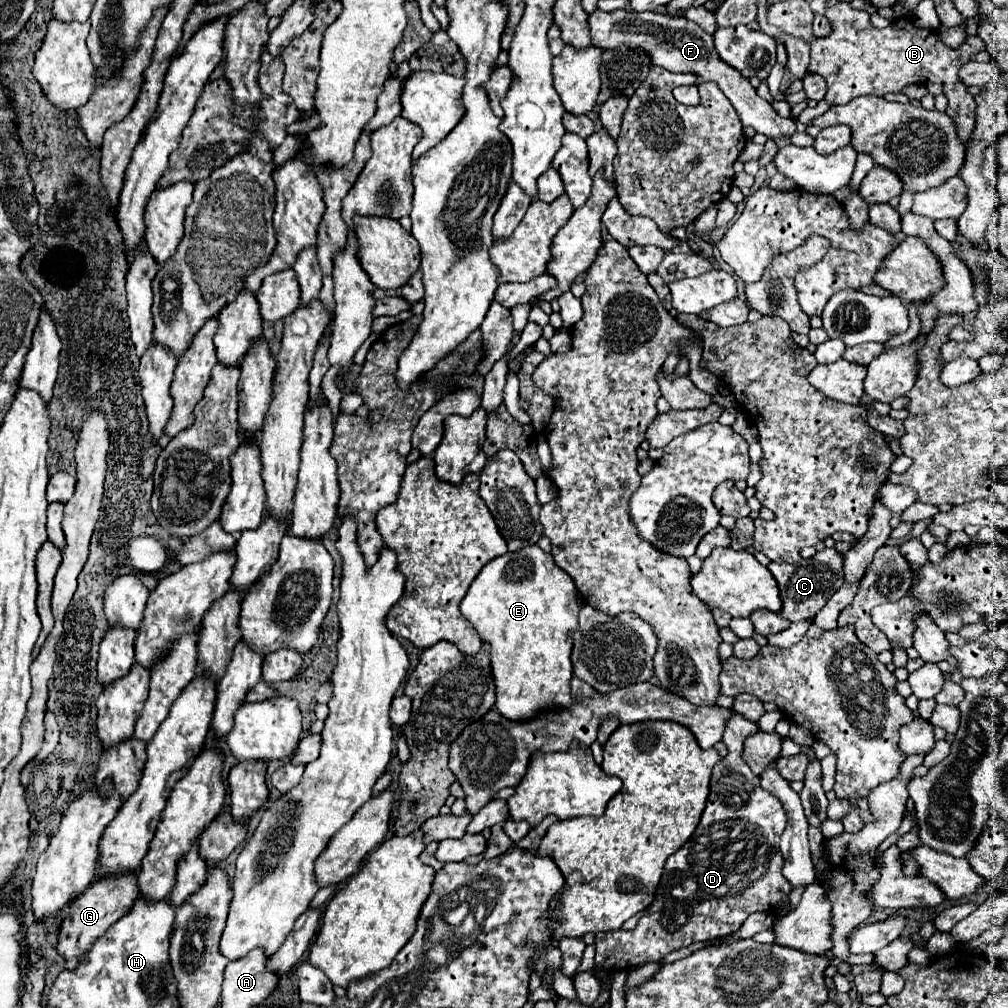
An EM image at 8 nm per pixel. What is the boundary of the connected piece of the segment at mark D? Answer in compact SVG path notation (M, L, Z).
M733 714L733 718L727 722L723 742L729 748L729 754L721 758L721 762L715 764L711 774L711 786L709 786L709 800L703 810L701 822L695 828L693 836L671 854L665 862L665 870L659 882L659 888L655 892L655 900L647 908L647 914L643 914L635 926L635 930L617 930L617 932L601 932L595 934L595 972L599 980L603 974L613 978L617 970L631 970L635 966L657 962L665 954L679 950L683 946L689 946L699 940L713 940L731 932L737 932L741 924L747 920L753 912L771 912L779 908L783 896L791 890L789 882L781 878L781 852L777 850L777 842L785 830L787 814L781 806L781 802L775 798L775 794L761 788L759 778L749 770L749 766L743 760L743 742L747 736L757 734L757 724L749 722L741 714Z

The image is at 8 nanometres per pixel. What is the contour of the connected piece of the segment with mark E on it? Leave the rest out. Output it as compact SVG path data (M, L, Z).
M525 546L517 552L507 552L491 560L479 576L473 580L467 596L461 600L461 614L479 634L481 642L489 644L491 674L495 682L495 710L511 722L527 722L545 712L571 708L571 688L569 680L573 676L571 668L571 646L573 630L577 630L577 610L579 594L569 578L555 562L551 554L545 554L537 546Z

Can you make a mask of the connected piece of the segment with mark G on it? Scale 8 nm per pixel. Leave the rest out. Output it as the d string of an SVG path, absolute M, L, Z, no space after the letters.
M121 874L121 876L123 878L97 880L93 886L89 886L89 890L85 890L69 904L67 914L59 928L59 942L57 942L57 952L65 958L67 970L75 970L79 966L77 962L81 962L83 956L91 950L93 942L101 938L119 918L123 918L131 910L133 902L139 898L137 876L135 874Z

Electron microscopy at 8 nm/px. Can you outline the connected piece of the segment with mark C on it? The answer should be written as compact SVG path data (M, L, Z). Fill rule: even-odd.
M835 548L819 550L813 558L799 560L795 564L775 564L775 562L771 562L767 568L771 570L771 574L777 580L777 586L781 590L781 600L783 600L781 616L787 618L789 622L813 620L815 614L827 604L827 600L843 586L841 562L843 562L843 556Z

